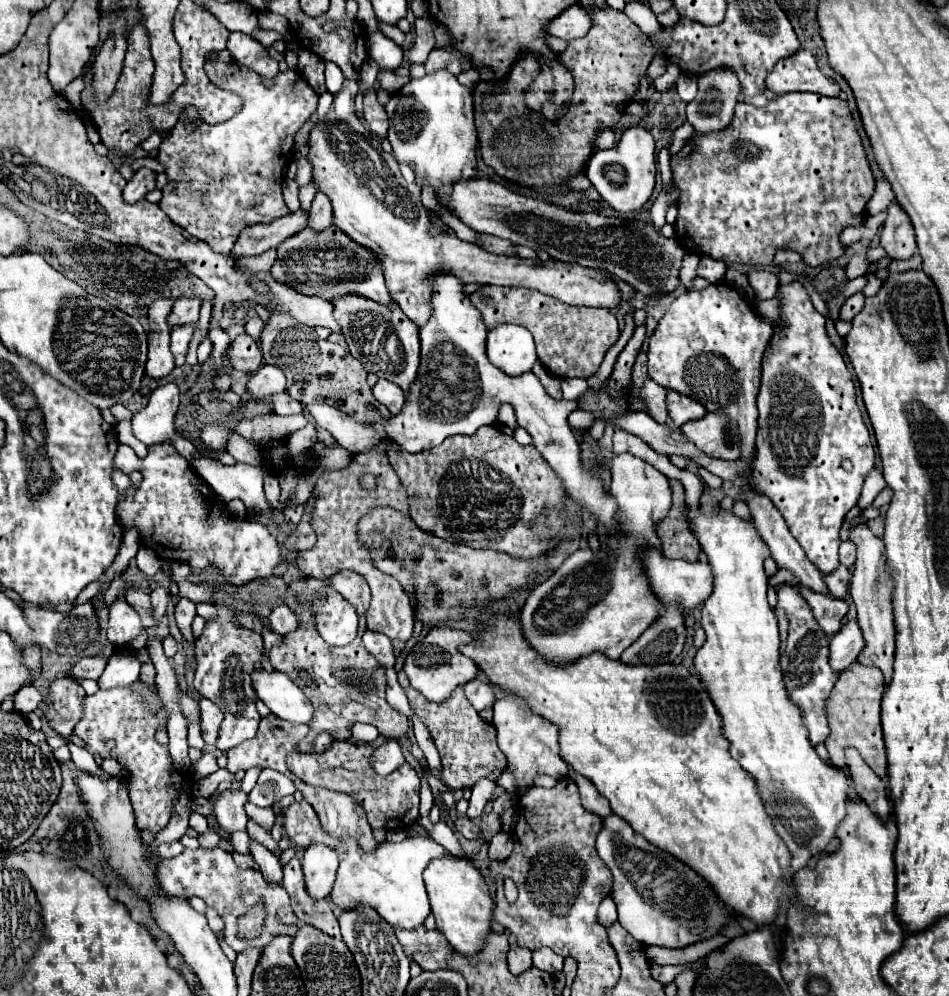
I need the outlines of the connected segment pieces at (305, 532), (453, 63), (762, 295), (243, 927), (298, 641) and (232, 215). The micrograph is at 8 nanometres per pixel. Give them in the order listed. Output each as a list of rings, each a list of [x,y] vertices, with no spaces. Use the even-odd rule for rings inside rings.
[[[306,504],[302,522],[300,522],[298,528],[292,532],[292,536],[286,536],[286,538],[284,538],[284,548],[286,548],[286,550],[290,550],[290,552],[308,550],[308,548],[316,542],[314,530],[312,530],[312,526],[310,526],[310,510],[312,510],[312,506]]]
[[[436,48],[436,50],[430,52],[428,60],[424,62],[424,68],[426,68],[428,74],[436,72],[436,70],[442,70],[442,68],[446,68],[454,76],[460,74],[460,62],[458,62],[458,58],[454,54],[450,54],[448,50],[442,50],[442,48]]]
[[[750,272],[748,280],[750,280],[750,286],[754,288],[754,292],[760,300],[774,298],[778,292],[780,282],[778,282],[778,276],[772,272]]]
[[[256,904],[248,914],[244,914],[240,918],[240,936],[242,938],[256,938],[260,936],[264,924],[264,908],[260,904]]]
[[[342,570],[334,574],[328,582],[336,592],[340,592],[358,612],[360,616],[360,628],[358,636],[354,642],[348,646],[328,646],[320,634],[316,632],[314,618],[304,606],[296,618],[300,618],[300,626],[292,630],[292,634],[286,634],[284,640],[278,646],[272,646],[270,650],[270,662],[276,670],[288,674],[290,678],[298,680],[298,672],[306,670],[310,678],[316,682],[318,688],[302,688],[308,700],[314,706],[314,718],[312,724],[308,724],[310,732],[304,740],[296,744],[296,750],[300,752],[310,752],[314,750],[316,736],[320,734],[330,734],[334,740],[338,740],[338,734],[350,734],[350,728],[356,722],[366,722],[378,728],[380,734],[406,734],[408,730],[408,718],[400,712],[396,712],[388,702],[386,702],[386,670],[378,664],[378,660],[364,648],[362,644],[362,634],[366,632],[366,616],[364,612],[368,610],[370,604],[370,588],[364,582],[364,578],[356,572]]]
[[[206,58],[206,74],[208,78],[226,90],[238,92],[244,98],[244,108],[230,120],[222,124],[206,124],[199,118],[192,122],[186,121],[185,109],[181,112],[178,124],[170,132],[168,138],[160,144],[158,162],[164,166],[164,172],[168,176],[168,184],[162,188],[162,200],[158,206],[166,212],[166,216],[184,228],[188,234],[204,240],[212,246],[212,250],[230,254],[236,240],[236,234],[240,228],[258,224],[258,222],[272,222],[276,218],[286,216],[290,210],[284,204],[282,198],[282,182],[284,182],[284,166],[292,160],[292,146],[294,146],[294,134],[302,128],[302,124],[312,116],[318,104],[318,94],[312,90],[312,86],[294,70],[280,72],[274,78],[272,86],[266,86],[262,78],[238,62],[218,62]]]

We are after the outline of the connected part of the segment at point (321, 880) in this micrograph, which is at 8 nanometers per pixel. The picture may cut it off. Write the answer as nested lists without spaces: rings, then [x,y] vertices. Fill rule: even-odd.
[[[312,844],[302,856],[302,872],[308,896],[322,900],[330,894],[338,870],[338,856],[324,844]]]

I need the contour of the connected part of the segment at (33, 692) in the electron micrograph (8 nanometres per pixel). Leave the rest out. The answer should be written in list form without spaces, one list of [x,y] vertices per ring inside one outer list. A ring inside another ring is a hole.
[[[22,686],[16,694],[14,694],[14,710],[16,712],[22,712],[22,714],[28,714],[28,712],[34,712],[42,702],[42,694],[32,686]]]

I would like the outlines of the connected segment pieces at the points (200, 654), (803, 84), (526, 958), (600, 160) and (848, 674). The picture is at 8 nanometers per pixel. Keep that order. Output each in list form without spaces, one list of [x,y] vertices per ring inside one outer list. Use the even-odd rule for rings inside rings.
[[[216,606],[218,618],[208,620],[204,626],[202,636],[196,640],[196,662],[198,670],[194,674],[194,688],[200,692],[202,698],[214,702],[222,714],[222,726],[218,734],[216,748],[228,752],[232,746],[254,738],[260,714],[256,710],[256,694],[250,686],[250,674],[260,664],[260,650],[262,650],[262,636],[254,630],[246,630],[234,622],[234,610],[226,606]]]
[[[798,50],[794,56],[780,60],[780,62],[774,66],[774,70],[768,74],[768,78],[766,78],[766,88],[772,90],[776,96],[788,94],[788,92],[814,92],[814,94],[822,94],[822,96],[838,96],[838,92],[840,92],[838,84],[832,82],[832,80],[828,80],[828,78],[820,72],[814,54],[808,52],[808,50]]]
[[[512,946],[508,952],[508,966],[512,974],[524,974],[524,970],[532,966],[532,952],[520,946]]]
[[[630,126],[624,130],[618,144],[610,150],[598,150],[586,166],[586,174],[602,200],[620,214],[640,210],[654,190],[656,164],[654,164],[654,138],[642,126]]]
[[[854,662],[848,666],[836,686],[832,688],[832,694],[828,696],[828,724],[830,734],[826,738],[826,748],[830,754],[830,762],[842,770],[846,770],[846,758],[844,748],[854,746],[860,756],[866,760],[866,764],[880,776],[886,778],[886,750],[884,750],[884,738],[882,738],[882,726],[880,726],[880,700],[884,694],[884,678],[882,672],[876,670],[876,666],[864,666],[860,662]]]

